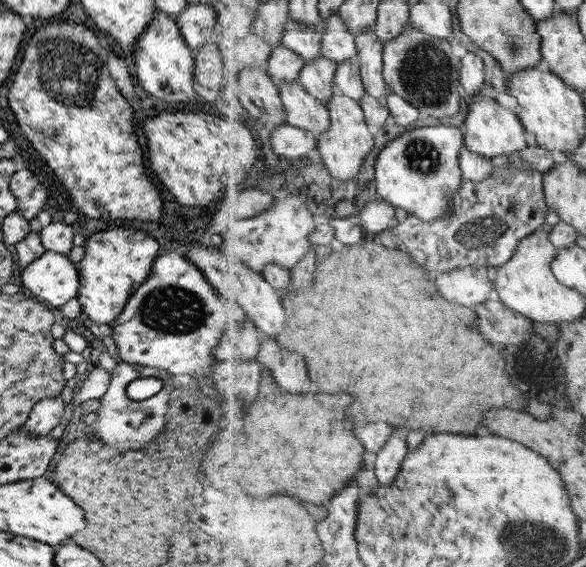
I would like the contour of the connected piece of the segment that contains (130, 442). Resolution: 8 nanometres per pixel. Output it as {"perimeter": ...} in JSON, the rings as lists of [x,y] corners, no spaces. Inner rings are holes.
{"perimeter":[[[119,362],[111,373],[109,373],[109,385],[106,392],[98,399],[99,408],[97,409],[97,419],[95,429],[93,429],[93,437],[97,437],[100,443],[105,441],[105,445],[109,447],[117,447],[117,449],[135,449],[147,441],[153,441],[153,437],[161,431],[163,423],[165,423],[165,411],[169,407],[169,395],[172,388],[169,388],[170,375],[163,370],[157,370],[151,367],[131,366],[131,363]],[[156,378],[165,383],[165,388],[161,388],[155,395],[151,395],[147,399],[141,401],[131,401],[125,397],[125,386],[135,379]]]}

